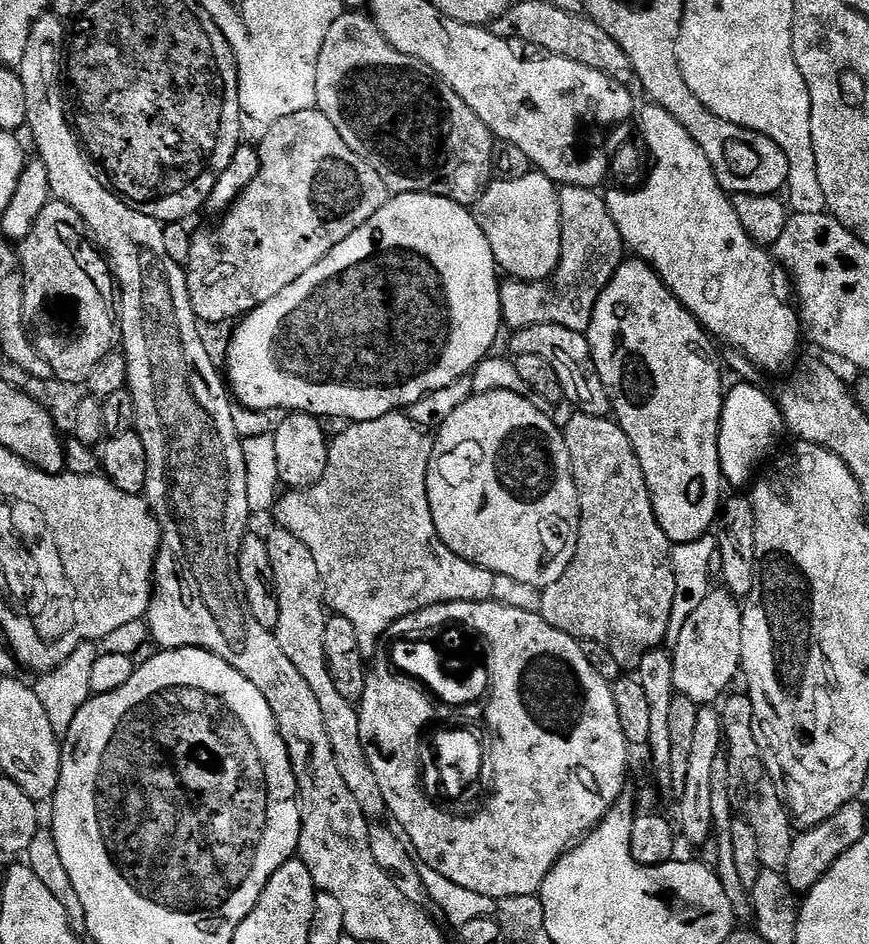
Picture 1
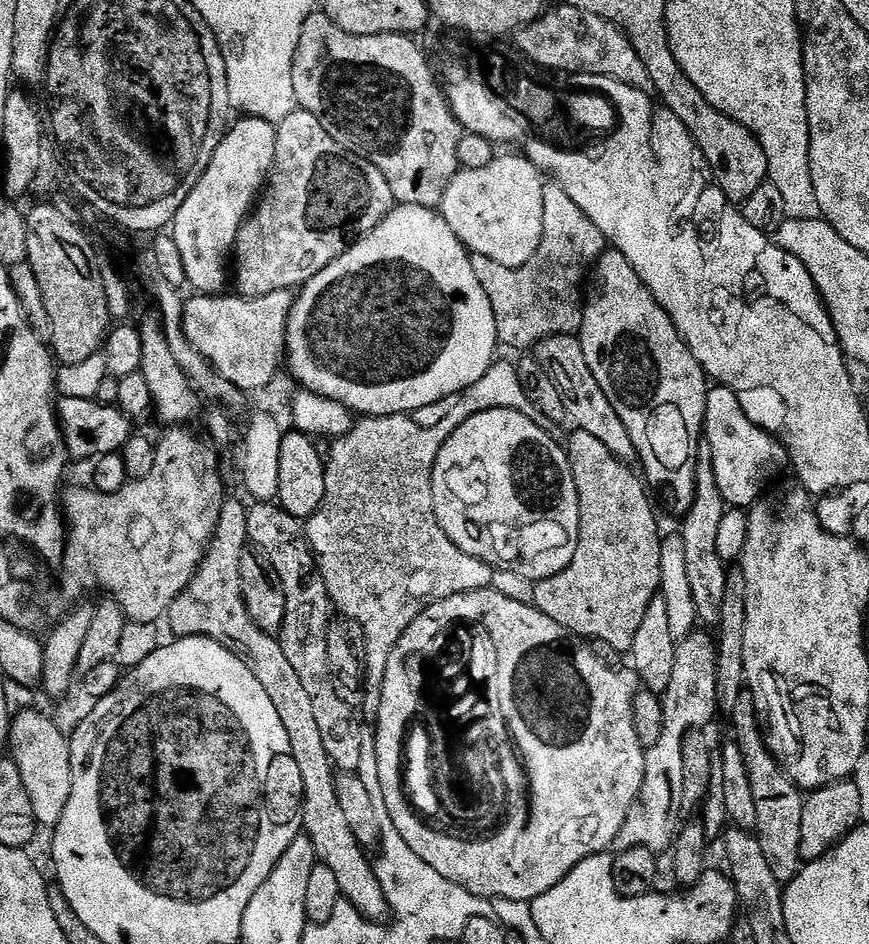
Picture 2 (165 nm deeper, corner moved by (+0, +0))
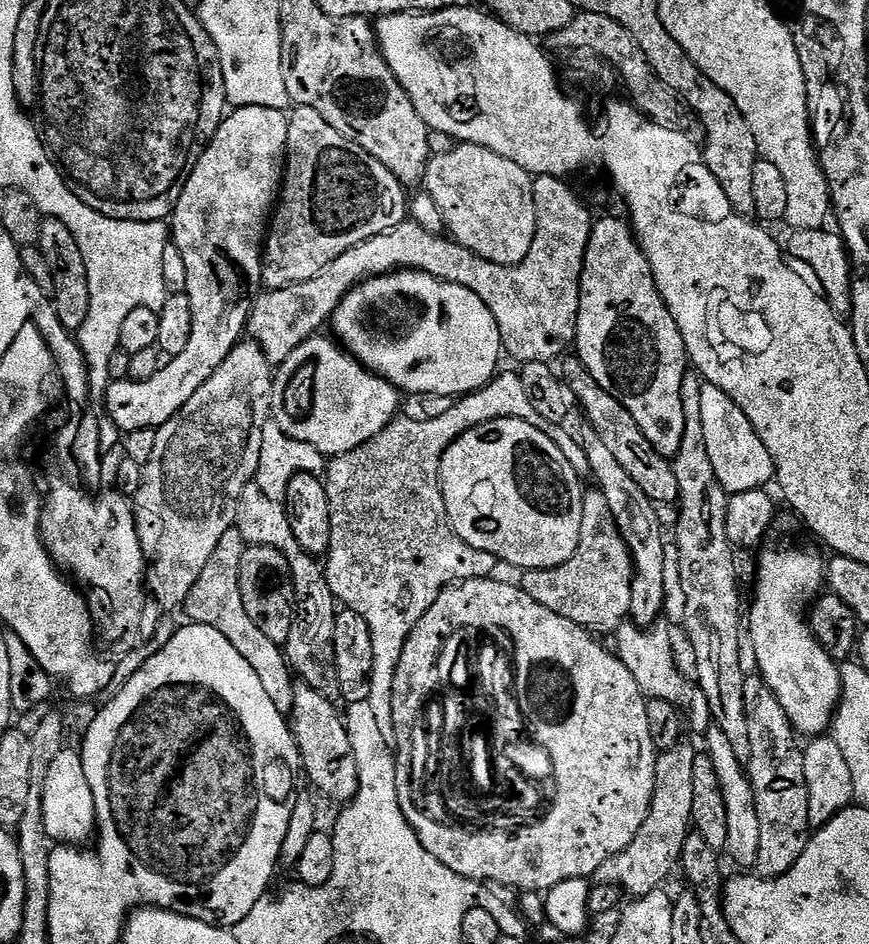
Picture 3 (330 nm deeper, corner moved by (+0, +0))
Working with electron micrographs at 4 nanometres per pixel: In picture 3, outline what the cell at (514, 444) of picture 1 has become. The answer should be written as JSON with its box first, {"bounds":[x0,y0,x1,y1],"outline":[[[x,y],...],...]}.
{"bounds":[440,418,586,570],"outline":[[[518,418],[488,420],[485,424],[479,424],[477,428],[466,430],[446,450],[440,463],[440,485],[446,502],[446,514],[449,522],[452,523],[453,530],[458,534],[458,538],[462,538],[470,546],[474,546],[474,550],[486,550],[486,554],[494,554],[497,560],[505,560],[525,570],[557,568],[571,558],[574,550],[578,550],[578,538],[582,534],[582,502],[586,491],[585,485],[580,484],[583,484],[582,478],[576,473],[574,466],[570,466],[570,462],[566,462],[566,454],[562,454],[562,450],[558,450],[558,446],[554,446],[554,442],[550,438],[546,438],[546,434],[542,434],[542,430],[538,430],[534,426],[530,426],[530,422]]]}

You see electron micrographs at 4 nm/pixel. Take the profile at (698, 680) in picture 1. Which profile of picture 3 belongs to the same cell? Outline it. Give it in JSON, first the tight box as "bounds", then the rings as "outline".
{"bounds":[594,742,698,898],"outline":[[[687,742],[676,744],[670,750],[660,752],[656,757],[656,781],[654,782],[654,794],[652,795],[652,805],[646,814],[646,822],[642,822],[642,830],[626,846],[624,852],[619,852],[611,856],[602,866],[598,866],[594,877],[597,885],[615,884],[623,890],[629,897],[639,898],[657,891],[660,884],[672,871],[677,871],[681,863],[683,854],[683,844],[686,842],[690,829],[693,827],[692,811],[694,810],[694,758],[698,755],[697,749],[692,749]]]}

